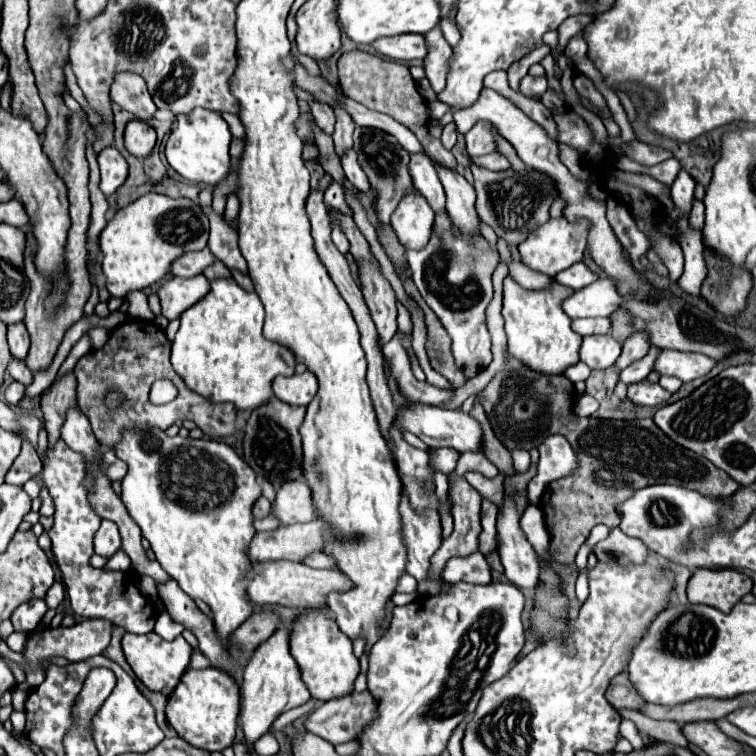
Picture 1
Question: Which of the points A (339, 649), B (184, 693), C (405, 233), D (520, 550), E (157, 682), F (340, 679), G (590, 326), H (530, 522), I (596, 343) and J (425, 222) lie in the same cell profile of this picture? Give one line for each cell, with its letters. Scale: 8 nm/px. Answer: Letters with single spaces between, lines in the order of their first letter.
A F
B
C J
D
E
G
H
I

